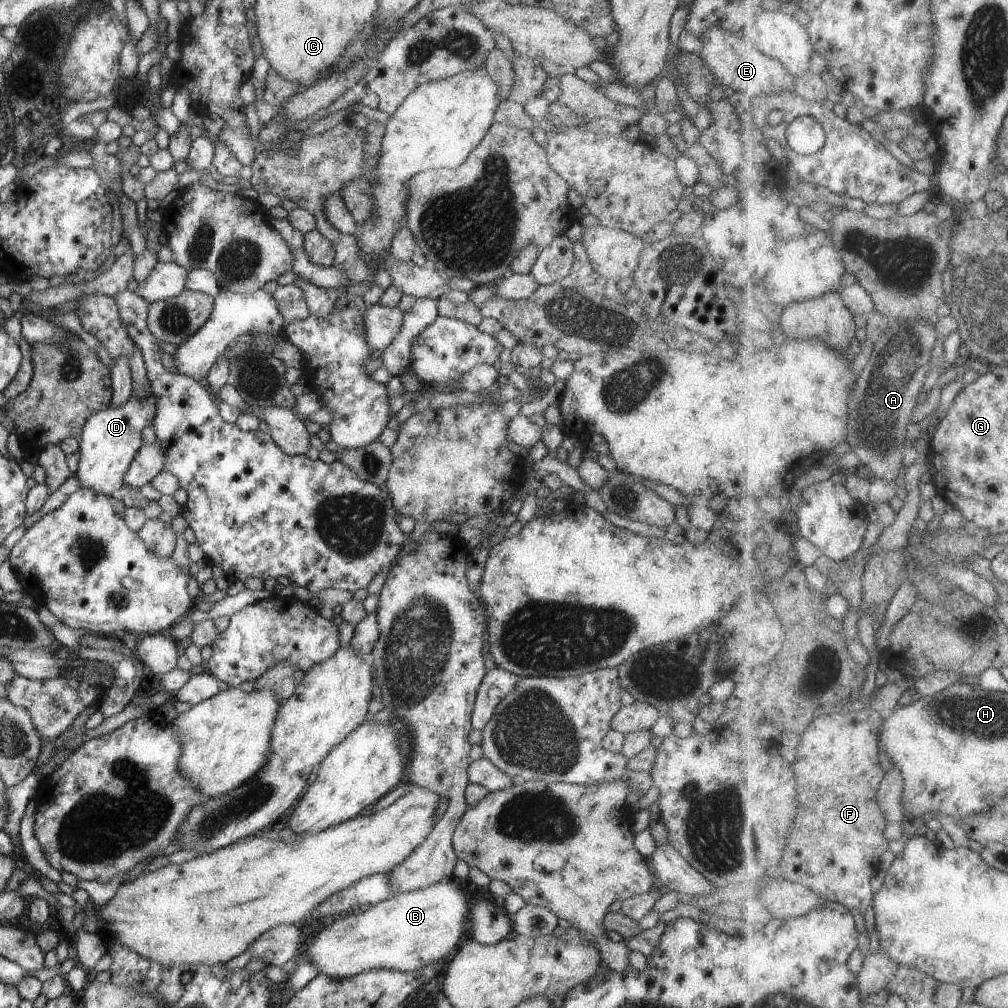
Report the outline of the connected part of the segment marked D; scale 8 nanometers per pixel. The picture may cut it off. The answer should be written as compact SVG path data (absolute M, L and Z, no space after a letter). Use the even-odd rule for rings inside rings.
M149 390L148 393L145 393L144 398L136 399L132 396L128 402L119 407L108 406L88 417L78 438L79 448L77 453L79 463L75 475L78 478L78 482L80 482L80 487L95 490L98 494L103 494L107 497L119 496L124 492L124 475L130 464L132 464L132 459L138 452L138 449L144 444L141 430L150 421L153 422L156 414L155 398Z

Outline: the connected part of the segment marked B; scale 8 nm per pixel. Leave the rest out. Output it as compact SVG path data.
M447 880L392 896L364 912L348 910L315 935L305 937L304 958L313 963L320 975L333 979L349 979L374 969L414 972L446 960L452 950L457 950L464 940L469 904L470 898Z

